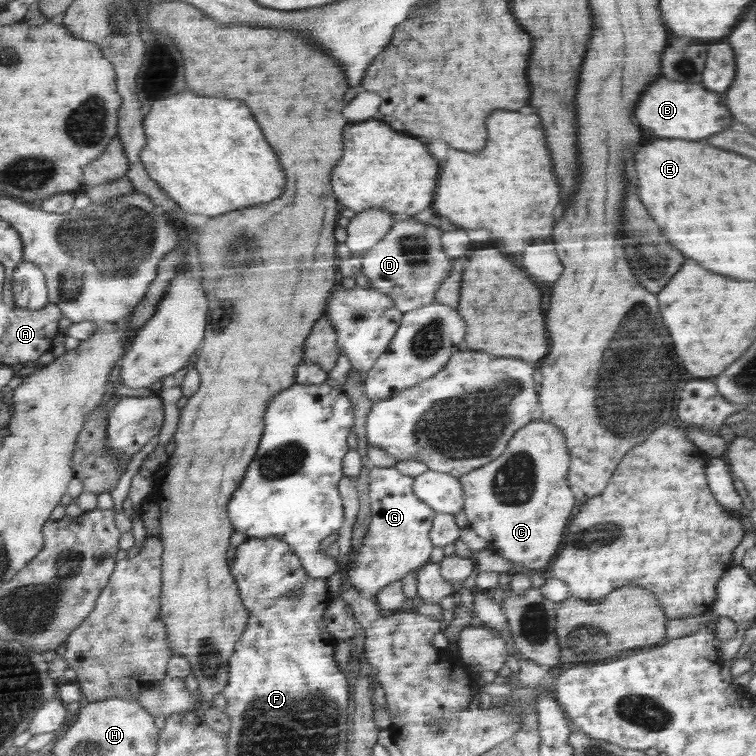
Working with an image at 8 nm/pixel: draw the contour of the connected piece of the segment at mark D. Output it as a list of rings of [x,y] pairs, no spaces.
[[[401,217],[395,221],[398,228],[391,228],[388,234],[380,243],[364,252],[362,257],[363,275],[369,280],[368,286],[375,288],[389,296],[403,313],[426,306],[436,300],[436,294],[440,282],[450,274],[450,262],[440,246],[440,230],[434,226],[424,226],[420,220]]]

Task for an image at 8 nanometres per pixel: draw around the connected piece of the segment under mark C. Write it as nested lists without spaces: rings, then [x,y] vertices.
[[[542,418],[525,424],[509,440],[508,447],[502,455],[459,478],[465,491],[463,510],[469,522],[468,527],[487,540],[487,548],[500,556],[512,562],[520,562],[534,569],[534,573],[546,570],[547,564],[554,564],[554,561],[558,560],[558,553],[562,550],[562,545],[566,544],[564,532],[570,526],[574,512],[578,512],[578,504],[582,504],[574,500],[570,486],[566,482],[568,468],[570,456],[562,432]]]

